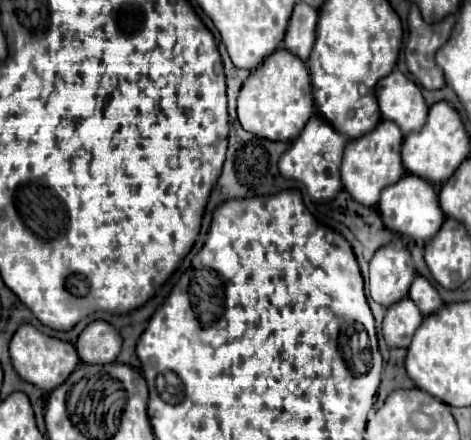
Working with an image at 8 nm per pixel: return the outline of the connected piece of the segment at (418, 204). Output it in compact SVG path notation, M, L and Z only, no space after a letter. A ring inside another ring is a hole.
M405 175L395 185L389 185L387 189L383 189L381 199L379 199L379 213L387 229L399 235L411 237L415 241L431 239L445 221L445 215L439 209L439 199L433 185L415 175Z

